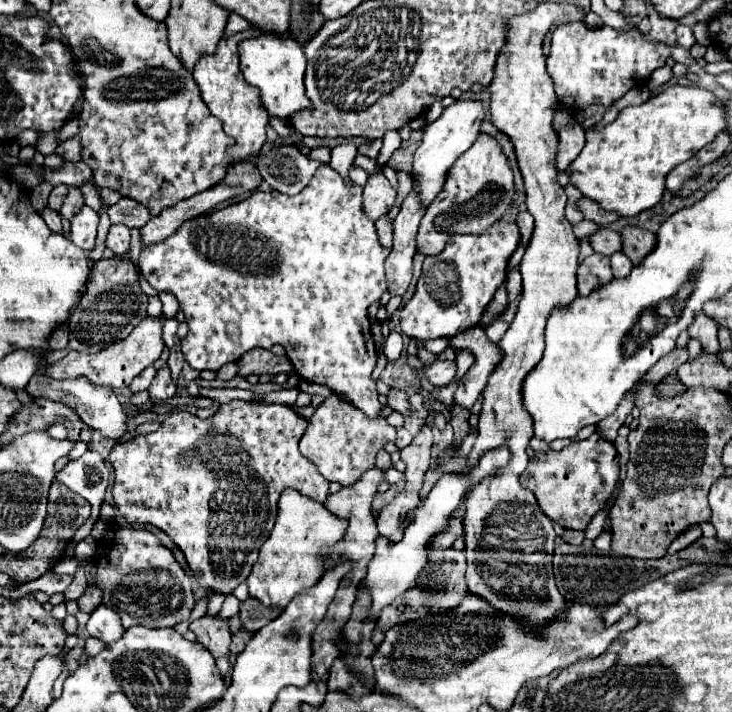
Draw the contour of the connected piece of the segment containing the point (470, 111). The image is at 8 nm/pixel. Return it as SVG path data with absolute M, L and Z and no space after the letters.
M469 99L469 101L455 101L453 105L445 107L445 111L441 113L439 119L435 119L433 123L427 125L425 129L425 135L423 135L423 141L419 145L419 149L415 151L415 157L413 157L413 171L419 179L419 189L421 189L421 201L423 205L427 207L433 197L441 191L443 187L443 181L445 181L445 175L449 171L449 167L457 161L457 157L461 153L465 153L473 141L477 139L479 135L479 127L481 127L481 121L485 117L485 107L483 107L483 101L479 99Z

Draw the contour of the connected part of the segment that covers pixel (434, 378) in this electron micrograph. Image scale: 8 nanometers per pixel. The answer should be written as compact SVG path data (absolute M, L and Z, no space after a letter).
M435 359L431 365L425 365L423 371L417 371L417 369L415 369L415 377L417 377L417 379L419 379L419 377L425 377L425 379L429 379L433 385L443 387L443 385L447 385L447 383L453 381L455 371L457 371L455 361L439 361L439 359Z

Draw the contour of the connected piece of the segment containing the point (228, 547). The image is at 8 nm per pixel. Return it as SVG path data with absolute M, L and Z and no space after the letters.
M239 399L221 405L219 411L215 415L211 415L209 419L199 419L197 415L191 415L187 411L169 413L167 419L161 423L159 431L153 431L153 433L147 433L147 435L137 435L131 441L119 441L111 449L109 461L111 461L113 473L115 473L111 493L113 493L115 507L125 517L127 523L149 523L149 525L155 525L161 531L165 531L173 539L173 543L185 553L185 559L187 559L191 571L199 577L199 585L201 587L205 587L207 591L215 591L215 593L231 593L237 585L241 585L247 579L253 563L257 561L257 553L259 553L261 545L267 541L267 537L269 537L269 533L271 533L271 529L275 525L277 501L279 501L281 491L287 489L287 487L295 487L297 491L301 491L301 493L305 493L305 495L309 495L309 497L313 497L317 501L325 501L327 495L329 495L329 481L325 477L321 477L317 467L313 467L299 453L299 439L305 433L305 427L307 427L307 419L297 415L293 411L293 407L289 407L289 405L255 403L255 401L239 401Z

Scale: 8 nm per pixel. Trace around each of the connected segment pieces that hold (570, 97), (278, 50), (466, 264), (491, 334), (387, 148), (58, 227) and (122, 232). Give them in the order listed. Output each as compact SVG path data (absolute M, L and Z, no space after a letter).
M567 23L553 33L551 55L547 57L547 73L553 79L559 105L571 113L591 105L611 105L631 87L647 81L651 73L665 65L671 49L663 43L645 41L639 29L615 31L611 27L587 29L585 23Z
M259 33L257 37L239 43L241 71L249 85L261 89L261 103L271 115L287 121L297 109L305 109L311 101L305 97L303 73L305 73L305 53L303 47L289 33Z
M497 221L481 235L453 235L439 255L425 259L415 295L401 309L401 331L417 339L451 339L457 333L477 327L497 287L507 277L507 261L517 243L517 225L505 221Z
M497 319L493 325L489 325L489 327L485 329L485 333L487 333L487 337L489 337L491 341L499 341L499 339L505 335L507 327L509 327L509 325L507 325L503 319Z
M385 133L385 137L383 137L383 147L381 147L381 153L379 153L379 157L377 157L379 165L385 165L385 161L389 161L391 153L393 153L399 145L401 145L399 133Z
M45 207L41 212L41 216L47 223L49 229L53 229L56 233L62 233L62 220L60 213Z
M111 225L109 233L107 233L107 247L115 253L115 255L123 255L129 249L129 241L131 241L131 233L127 225Z

